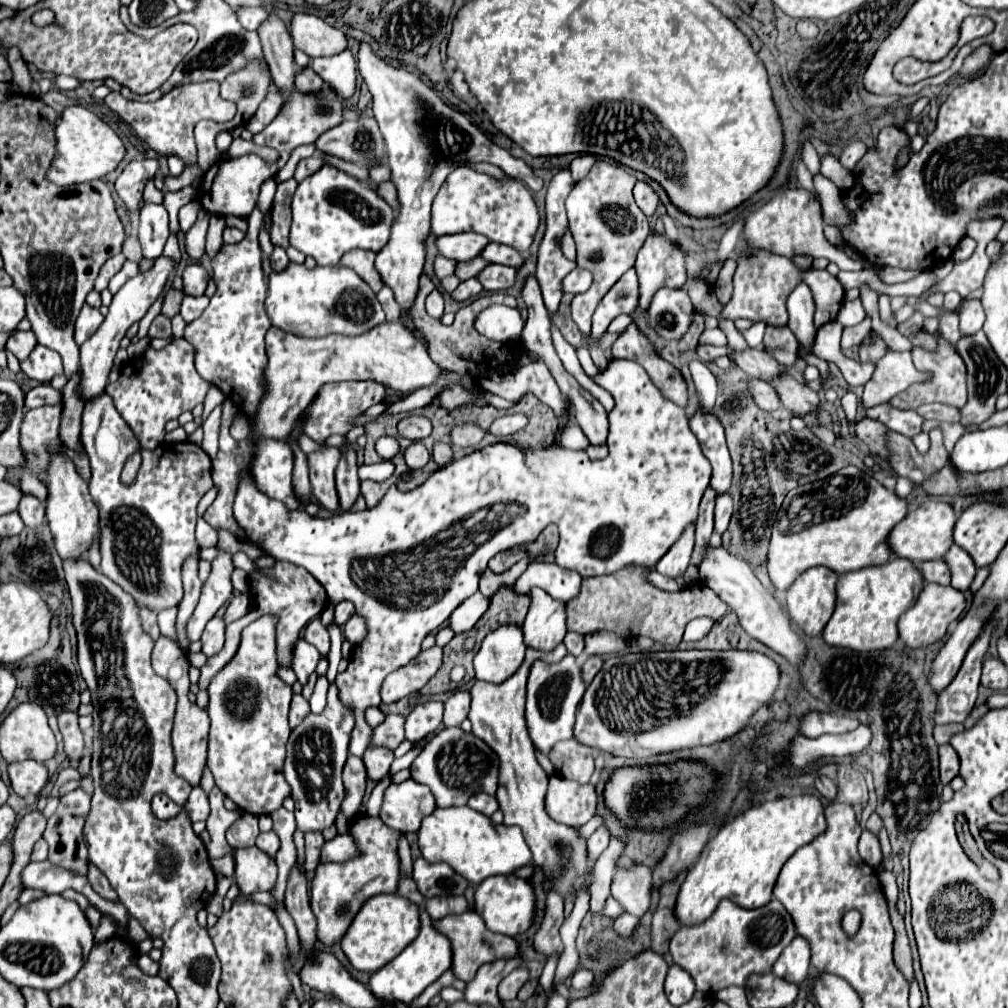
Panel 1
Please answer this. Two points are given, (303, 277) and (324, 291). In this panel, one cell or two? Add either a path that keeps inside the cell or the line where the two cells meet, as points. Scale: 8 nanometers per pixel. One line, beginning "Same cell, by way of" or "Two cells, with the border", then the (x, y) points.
Same cell, by way of (313, 297)

